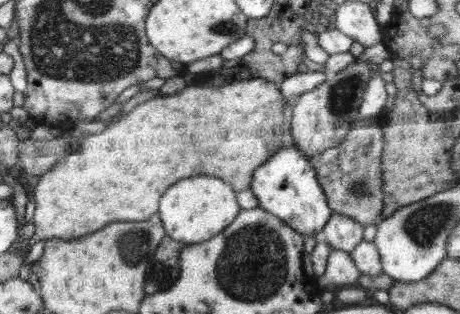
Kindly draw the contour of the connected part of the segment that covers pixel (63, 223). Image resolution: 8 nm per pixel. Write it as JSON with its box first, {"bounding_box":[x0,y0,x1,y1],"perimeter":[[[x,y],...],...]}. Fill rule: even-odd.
{"bounding_box":[17,78,290,255],"perimeter":[[[263,78],[235,81],[231,85],[205,87],[205,89],[203,85],[187,85],[187,89],[181,93],[163,95],[138,104],[125,116],[115,119],[101,133],[87,136],[81,143],[79,151],[70,152],[57,165],[32,182],[29,194],[36,203],[32,219],[35,232],[26,242],[19,243],[17,255],[24,255],[27,252],[26,247],[31,247],[37,241],[45,241],[49,238],[62,240],[83,238],[89,233],[103,229],[111,221],[147,220],[157,213],[159,199],[169,185],[177,183],[179,179],[191,179],[197,173],[217,176],[229,181],[233,183],[237,193],[250,190],[252,178],[258,167],[263,166],[280,150],[282,140],[290,129],[290,106],[280,91],[280,84]],[[203,97],[205,97],[207,119],[203,119]]]}

